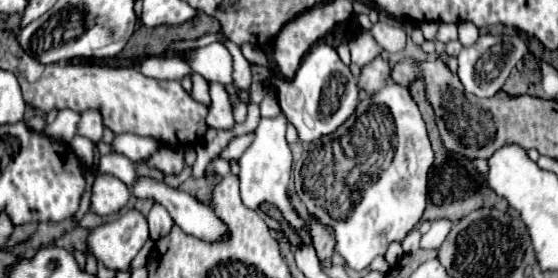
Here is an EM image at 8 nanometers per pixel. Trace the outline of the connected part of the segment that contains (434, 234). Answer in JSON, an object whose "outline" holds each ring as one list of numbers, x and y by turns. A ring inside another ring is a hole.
{"outline":[[435,219,435,221,431,223,431,229,423,235,421,247,423,247,423,249,437,249,437,247,445,241,447,233,451,231,451,227,453,227,451,221,447,221,447,219]]}

